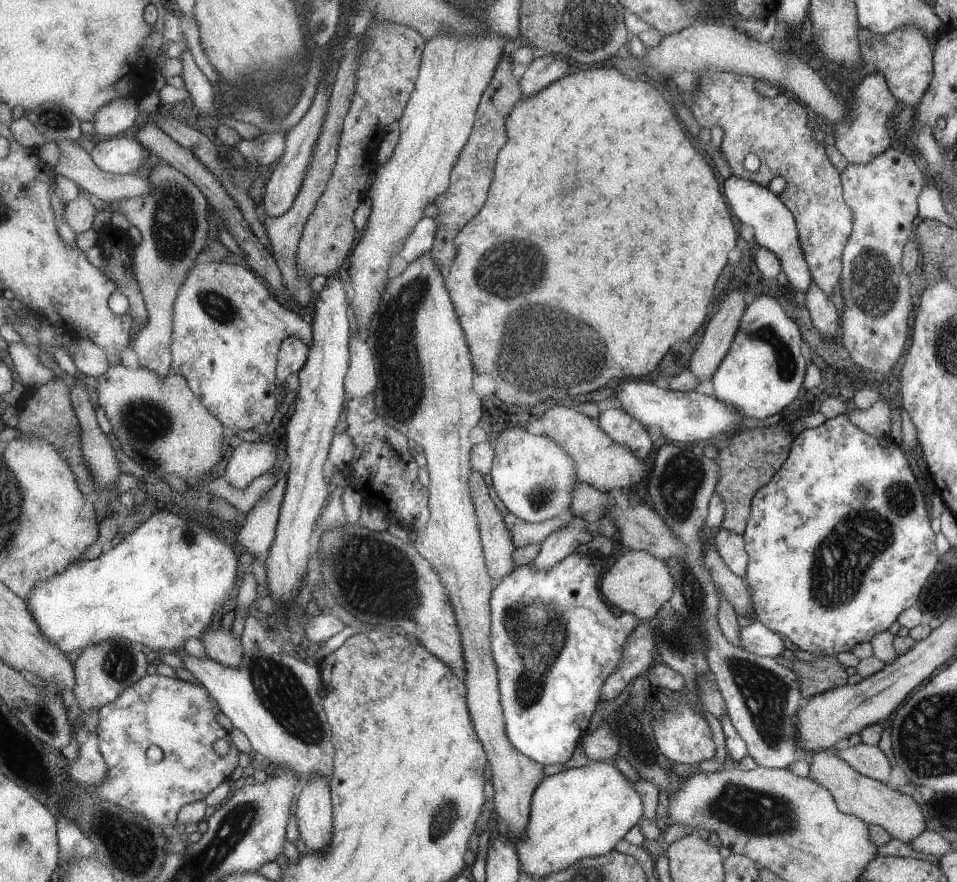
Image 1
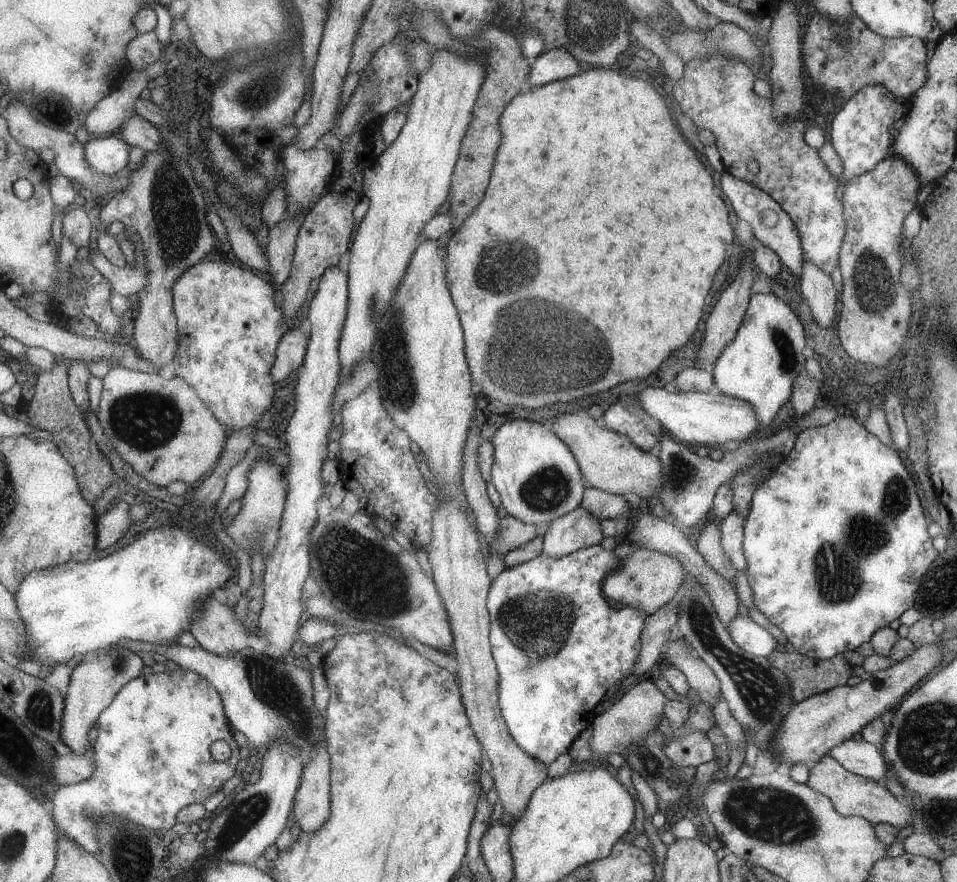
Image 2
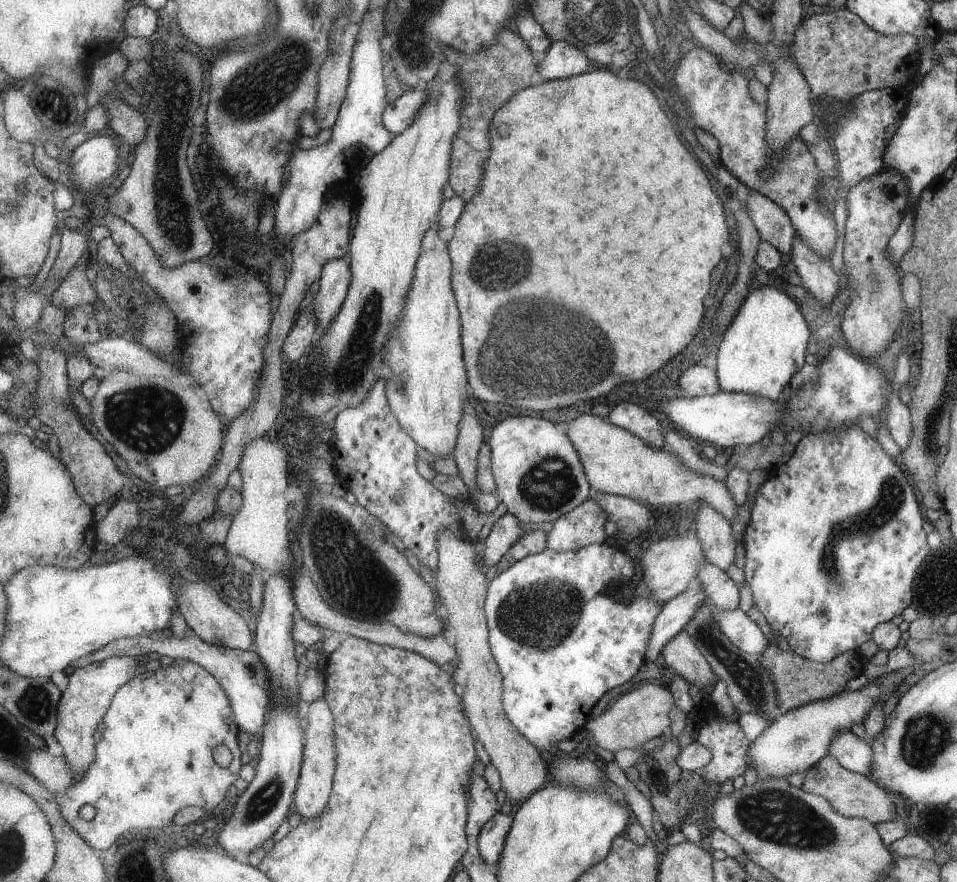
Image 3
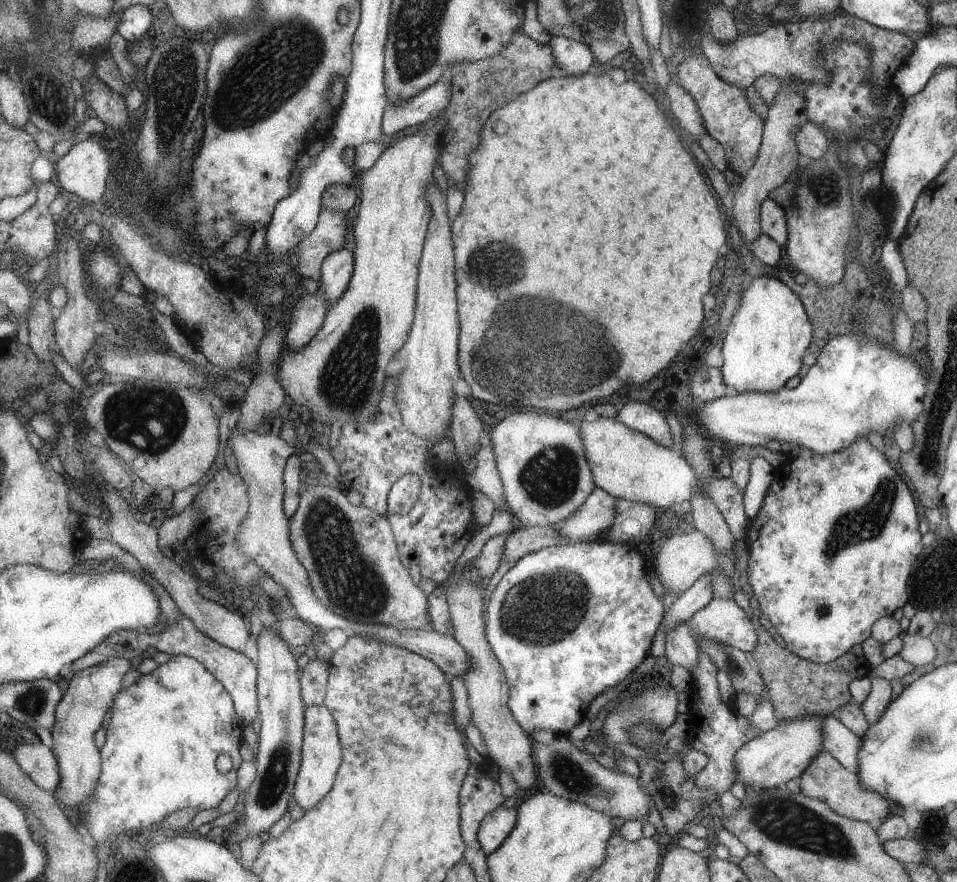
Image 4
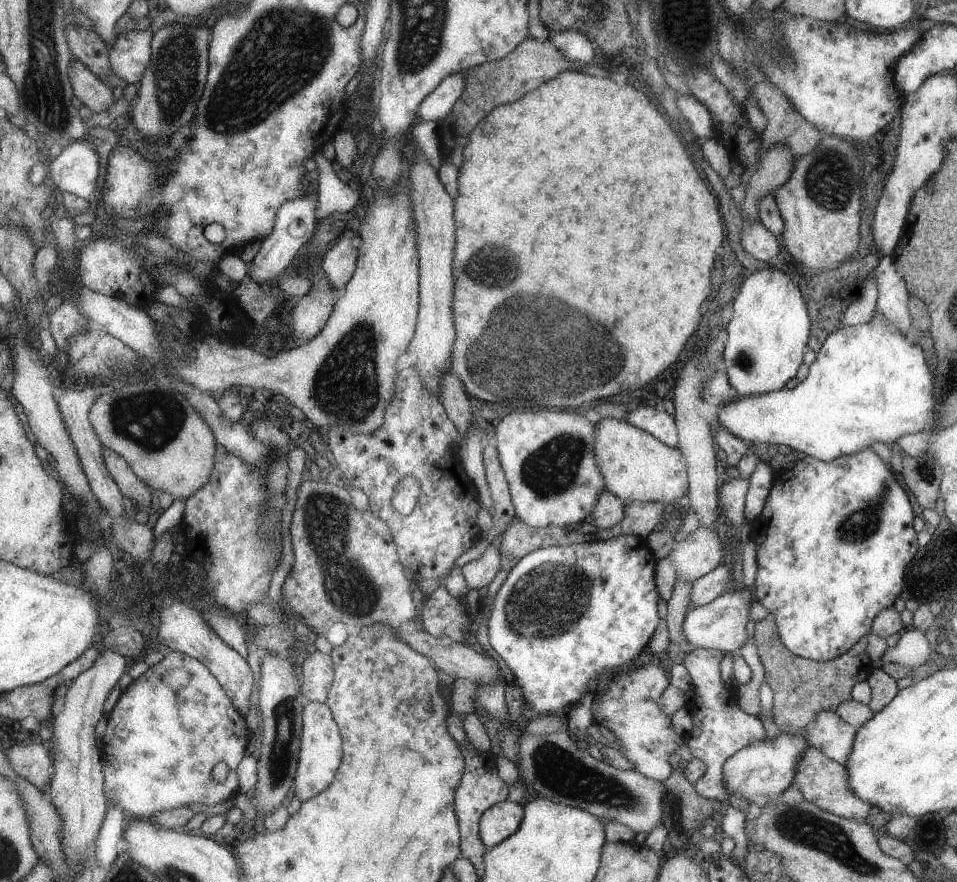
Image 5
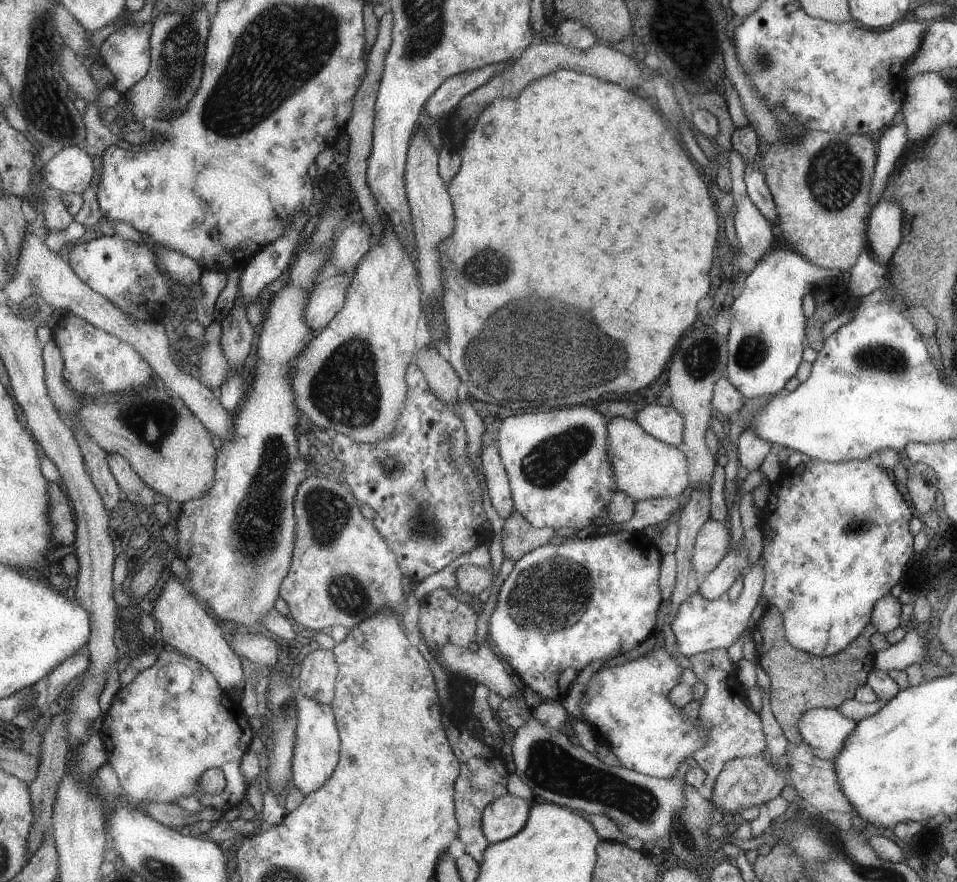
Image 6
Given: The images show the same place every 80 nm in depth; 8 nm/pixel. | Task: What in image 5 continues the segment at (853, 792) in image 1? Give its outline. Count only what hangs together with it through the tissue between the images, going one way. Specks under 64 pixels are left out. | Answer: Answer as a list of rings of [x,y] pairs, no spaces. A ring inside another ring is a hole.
[[[807,748],[806,754],[798,762],[798,770],[795,772],[793,782],[799,788],[803,799],[818,805],[823,812],[859,822],[863,822],[868,815],[872,816],[876,813],[876,811],[873,812],[871,804],[867,804],[865,800],[859,800],[859,796],[851,792],[847,770],[844,766],[830,760],[819,748]]]

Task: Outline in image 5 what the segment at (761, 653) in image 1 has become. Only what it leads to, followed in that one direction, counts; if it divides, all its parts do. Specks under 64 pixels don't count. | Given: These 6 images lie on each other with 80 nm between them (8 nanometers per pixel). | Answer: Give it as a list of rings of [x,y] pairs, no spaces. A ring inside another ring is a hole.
[[[743,587],[743,590],[736,592],[728,589],[725,593],[717,596],[708,604],[703,606],[691,606],[683,618],[683,636],[689,642],[689,648],[712,649],[724,652],[738,651],[747,641],[745,625],[749,620],[750,605],[752,604],[751,588]]]

